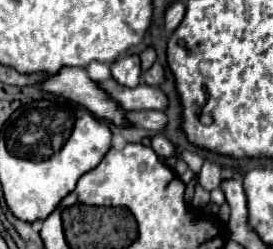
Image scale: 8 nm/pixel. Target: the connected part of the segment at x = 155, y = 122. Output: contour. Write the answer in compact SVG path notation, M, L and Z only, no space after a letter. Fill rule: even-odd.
M127 111L125 117L129 123L151 131L159 131L167 125L167 117L163 111Z

